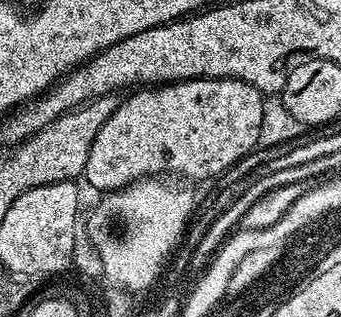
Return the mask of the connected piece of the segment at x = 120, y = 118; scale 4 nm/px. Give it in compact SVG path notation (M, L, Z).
M198 79L196 81L174 81L162 84L160 87L141 87L130 92L126 101L122 100L116 111L103 123L99 135L95 135L95 143L91 143L91 155L87 155L87 167L83 174L84 180L89 180L89 185L94 191L112 191L127 187L133 181L142 180L150 175L160 174L160 169L174 169L185 177L194 177L197 183L204 182L204 177L220 178L222 174L230 170L237 163L237 155L248 156L258 148L257 140L261 137L261 128L265 125L265 101L266 98L255 87L251 87L242 81L231 81L228 79Z

